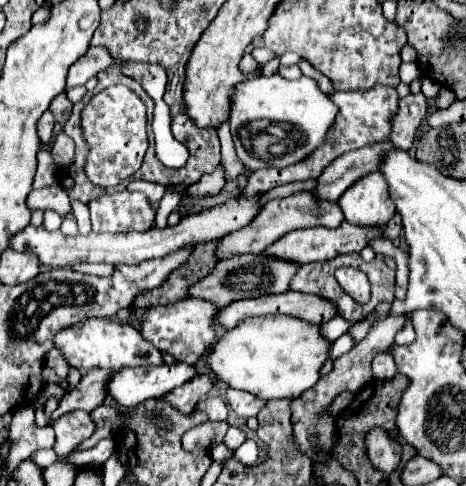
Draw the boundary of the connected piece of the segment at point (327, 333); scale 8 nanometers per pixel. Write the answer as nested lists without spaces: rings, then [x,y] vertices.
[[[334,316],[332,320],[322,322],[320,332],[322,332],[322,336],[324,336],[328,342],[334,342],[334,340],[336,340],[336,338],[340,338],[342,334],[346,334],[350,326],[352,326],[352,324],[350,324],[348,320],[342,320],[340,316]]]

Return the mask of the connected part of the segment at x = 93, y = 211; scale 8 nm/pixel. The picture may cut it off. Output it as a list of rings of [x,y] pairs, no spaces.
[[[116,192],[112,196],[100,196],[88,204],[90,216],[92,216],[92,230],[96,233],[124,233],[130,231],[143,232],[150,229],[154,222],[154,210],[148,202],[148,198],[142,192]]]

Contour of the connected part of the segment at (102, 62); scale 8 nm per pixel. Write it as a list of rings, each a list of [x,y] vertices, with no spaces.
[[[90,46],[86,50],[86,54],[82,58],[78,58],[72,66],[70,66],[70,74],[68,74],[68,88],[70,86],[78,86],[78,84],[86,84],[92,76],[100,74],[102,70],[106,70],[112,64],[112,56],[108,52],[106,46]]]

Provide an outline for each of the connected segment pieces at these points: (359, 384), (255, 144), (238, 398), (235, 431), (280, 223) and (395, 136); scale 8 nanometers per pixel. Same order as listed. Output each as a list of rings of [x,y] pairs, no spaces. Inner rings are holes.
[[[388,316],[384,320],[380,320],[378,324],[372,326],[372,330],[368,332],[368,336],[358,344],[354,346],[348,354],[340,356],[336,362],[334,362],[334,370],[330,372],[330,376],[322,376],[322,380],[318,380],[318,384],[310,390],[306,390],[302,396],[298,396],[294,402],[292,402],[292,424],[294,424],[294,442],[298,444],[298,448],[302,452],[306,452],[312,460],[316,460],[316,452],[314,448],[310,446],[308,442],[308,436],[316,434],[318,436],[318,442],[324,450],[332,450],[332,436],[336,432],[336,424],[334,424],[334,418],[330,414],[326,414],[326,406],[344,390],[350,390],[350,392],[358,392],[362,388],[366,388],[370,384],[370,380],[374,380],[372,376],[372,370],[370,370],[370,364],[374,360],[376,354],[380,352],[386,352],[392,344],[394,344],[394,336],[404,328],[404,324],[408,322],[410,318],[408,316]]]
[[[272,74],[244,80],[234,86],[230,100],[230,132],[236,154],[250,170],[268,166],[284,168],[286,164],[302,160],[302,156],[308,156],[322,144],[336,114],[336,104],[306,76],[286,80],[280,74]]]
[[[228,388],[228,404],[238,416],[250,418],[256,416],[266,406],[266,400],[258,400],[256,396],[250,396],[250,392],[238,392]]]
[[[230,426],[230,430],[228,430],[228,434],[224,436],[224,444],[228,446],[228,450],[236,450],[242,442],[246,440],[246,434],[244,434],[244,430],[240,430],[240,428],[234,428],[234,426]]]
[[[298,192],[292,194],[288,198],[276,198],[270,200],[264,210],[246,226],[240,228],[236,232],[232,232],[230,236],[224,236],[222,240],[218,240],[216,246],[216,258],[224,260],[236,254],[262,254],[270,244],[274,244],[274,240],[282,238],[286,232],[298,230],[298,228],[310,228],[310,226],[326,226],[326,228],[338,228],[342,224],[342,210],[338,208],[338,204],[318,204],[314,200],[312,192]]]
[[[422,92],[400,98],[398,112],[394,114],[394,120],[392,120],[392,132],[388,142],[392,142],[396,148],[410,150],[414,142],[414,134],[422,124],[422,120],[426,118],[426,110],[428,110],[428,102]]]

